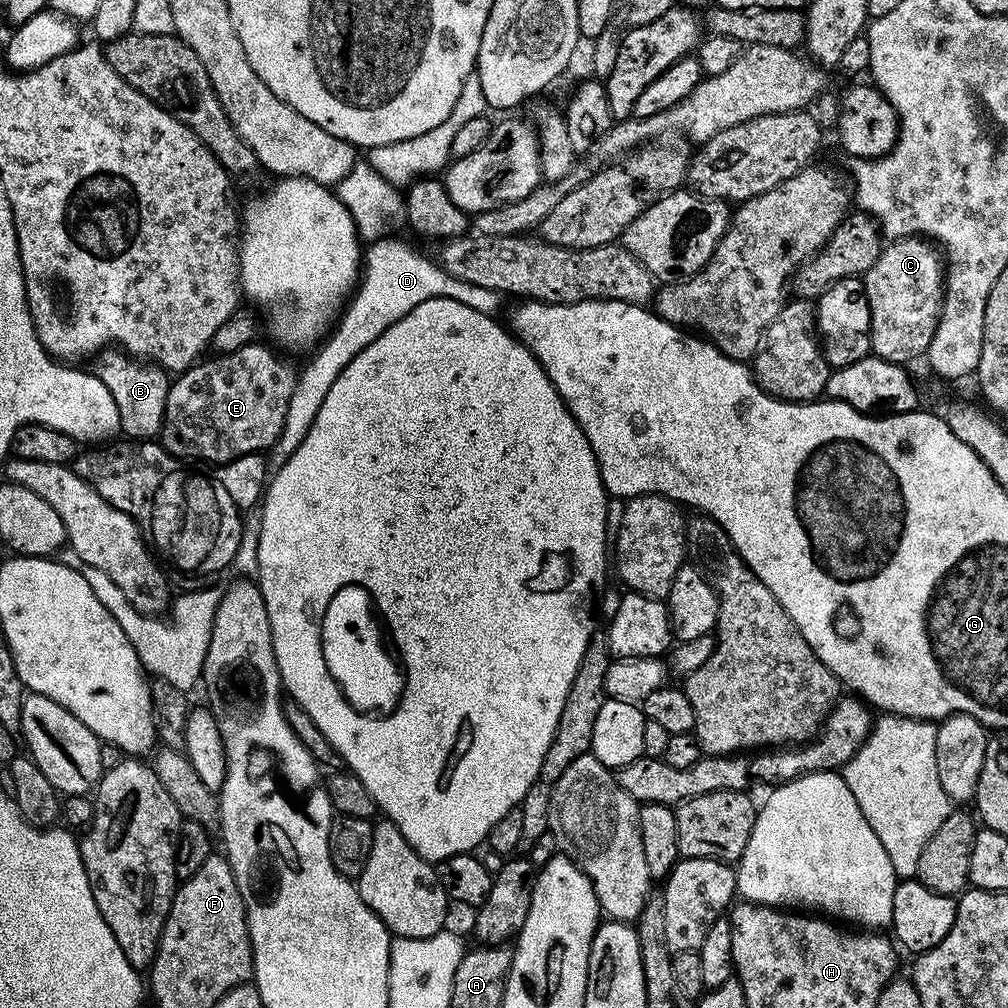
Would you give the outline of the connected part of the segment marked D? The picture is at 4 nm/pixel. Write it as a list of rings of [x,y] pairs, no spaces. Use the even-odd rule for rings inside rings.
[[[391,234],[380,238],[369,243],[365,249],[362,279],[353,298],[345,305],[329,336],[313,353],[314,358],[297,375],[282,434],[272,444],[265,459],[269,475],[275,475],[289,460],[290,454],[305,440],[338,374],[358,353],[380,337],[394,322],[400,321],[410,310],[416,309],[422,302],[446,297],[448,300],[462,302],[464,306],[469,306],[484,316],[493,317],[498,314],[496,312],[500,308],[501,293],[454,278],[437,261],[428,260],[398,237],[400,236]]]

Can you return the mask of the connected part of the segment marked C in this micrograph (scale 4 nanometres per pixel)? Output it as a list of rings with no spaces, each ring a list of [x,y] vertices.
[[[903,236],[900,240],[885,243],[870,270],[862,274],[866,298],[870,302],[870,348],[886,362],[907,365],[927,353],[940,321],[940,308],[944,305],[944,273],[941,253],[935,243],[918,236]]]

